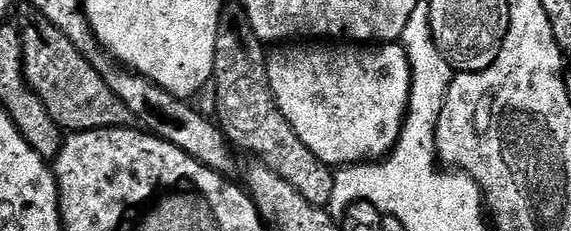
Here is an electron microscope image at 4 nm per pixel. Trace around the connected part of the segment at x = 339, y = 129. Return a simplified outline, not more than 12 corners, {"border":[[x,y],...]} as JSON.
{"border":[[400,42],[267,53],[280,113],[322,163],[391,152],[412,89]]}

